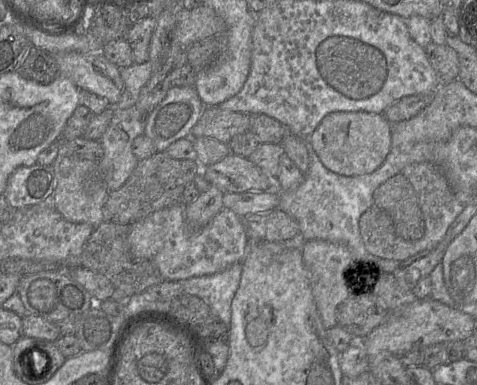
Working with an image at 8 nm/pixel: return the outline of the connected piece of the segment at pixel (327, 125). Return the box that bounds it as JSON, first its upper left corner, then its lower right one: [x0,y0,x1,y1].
[308,112,392,176]

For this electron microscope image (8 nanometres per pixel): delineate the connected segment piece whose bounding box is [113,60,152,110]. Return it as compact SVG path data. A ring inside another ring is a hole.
M147 60L141 64L119 67L119 72L123 80L123 91L118 103L113 106L116 110L129 108L136 103L141 88L151 77L152 65Z

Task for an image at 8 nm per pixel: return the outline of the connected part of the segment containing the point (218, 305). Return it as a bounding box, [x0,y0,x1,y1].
[177,261,241,327]

